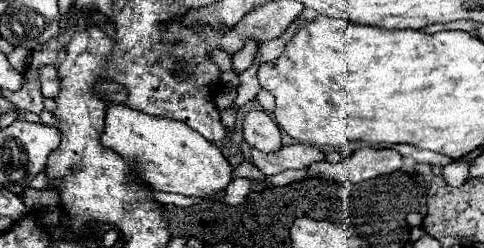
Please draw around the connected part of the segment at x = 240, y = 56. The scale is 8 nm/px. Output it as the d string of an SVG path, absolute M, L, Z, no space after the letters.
M247 40L247 44L232 56L232 66L238 73L245 71L253 63L257 52L257 43L256 46L249 44L251 44L251 40Z

